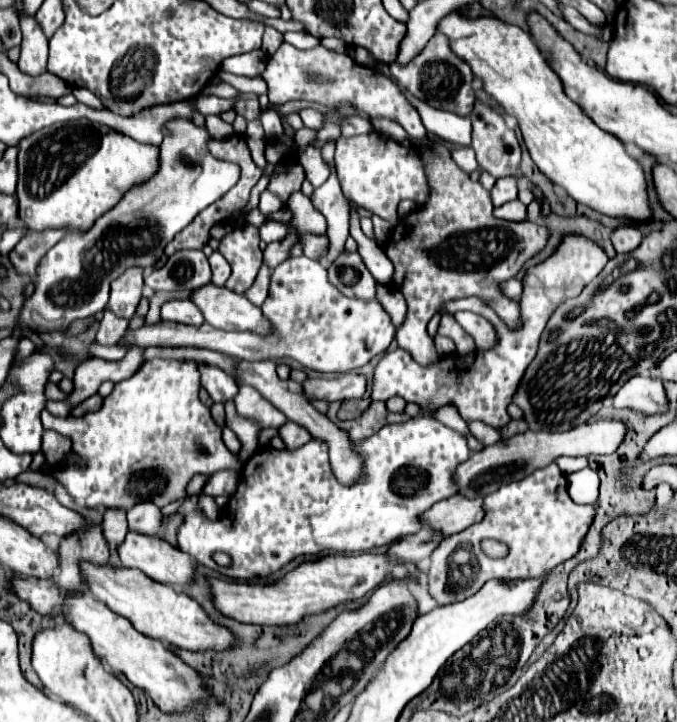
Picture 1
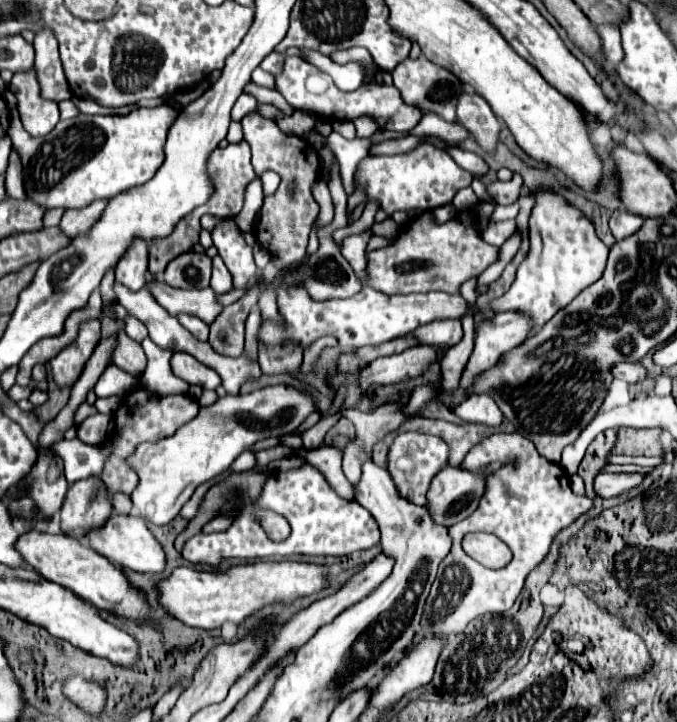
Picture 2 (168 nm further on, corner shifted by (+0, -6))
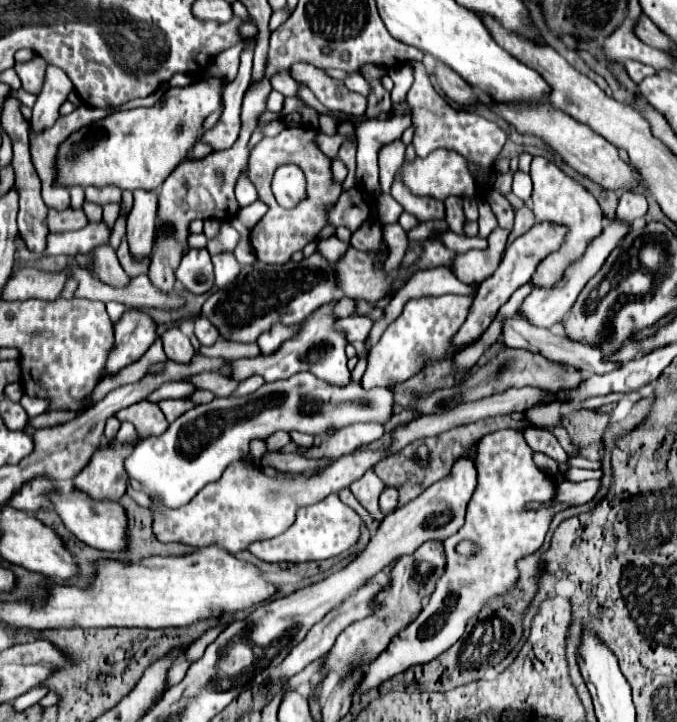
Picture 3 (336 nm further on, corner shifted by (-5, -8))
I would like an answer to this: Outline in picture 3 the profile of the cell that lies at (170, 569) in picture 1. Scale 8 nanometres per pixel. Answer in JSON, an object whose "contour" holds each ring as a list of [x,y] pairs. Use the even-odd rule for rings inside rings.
{"contour":[[[58,489],[52,493],[52,505],[54,511],[60,515],[64,525],[86,545],[100,549],[100,551],[110,551],[110,553],[122,553],[128,551],[130,543],[130,531],[128,531],[128,515],[120,503],[114,501],[92,501],[88,495],[80,491],[62,491]]]}

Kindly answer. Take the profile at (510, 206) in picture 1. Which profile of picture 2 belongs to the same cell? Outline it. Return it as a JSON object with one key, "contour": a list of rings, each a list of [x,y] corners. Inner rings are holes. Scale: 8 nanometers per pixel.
{"contour":[[[503,221],[503,223],[489,223],[483,231],[483,241],[491,243],[493,247],[501,247],[507,237],[515,233],[515,221]]]}

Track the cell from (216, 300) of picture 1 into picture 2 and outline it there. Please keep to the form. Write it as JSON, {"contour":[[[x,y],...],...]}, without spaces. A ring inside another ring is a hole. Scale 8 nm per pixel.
{"contour":[[[149,281],[147,283],[151,295],[155,297],[155,301],[159,305],[163,305],[163,309],[167,309],[169,315],[179,315],[179,313],[187,313],[187,315],[195,315],[199,319],[203,319],[207,325],[221,313],[221,305],[217,303],[217,295],[211,287],[207,289],[175,289],[175,287],[167,287],[167,283],[163,281]]]}

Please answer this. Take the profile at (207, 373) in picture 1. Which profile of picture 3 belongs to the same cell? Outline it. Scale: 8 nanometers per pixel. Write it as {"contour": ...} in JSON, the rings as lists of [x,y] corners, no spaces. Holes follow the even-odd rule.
{"contour":[[[170,329],[162,335],[162,341],[164,341],[164,351],[168,355],[170,361],[174,363],[182,363],[182,365],[188,365],[192,363],[196,351],[190,343],[190,339],[180,331],[180,329]]]}

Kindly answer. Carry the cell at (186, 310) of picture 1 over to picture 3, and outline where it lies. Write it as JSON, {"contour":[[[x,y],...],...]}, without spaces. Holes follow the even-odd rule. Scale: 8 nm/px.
{"contour":[[[200,317],[194,323],[194,335],[198,337],[200,345],[212,345],[218,339],[218,329],[210,321],[206,321],[206,317]]]}

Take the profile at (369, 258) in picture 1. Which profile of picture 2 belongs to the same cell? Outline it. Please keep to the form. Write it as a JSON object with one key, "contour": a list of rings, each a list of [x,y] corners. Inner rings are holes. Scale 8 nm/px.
{"contour":[[[377,131],[373,137],[369,139],[341,139],[339,133],[331,133],[327,137],[327,147],[335,153],[337,161],[339,161],[339,173],[341,173],[341,181],[343,181],[343,187],[345,191],[351,195],[355,189],[353,189],[353,175],[355,175],[355,169],[359,165],[361,159],[365,159],[369,155],[369,149],[371,149],[371,143],[379,143],[379,141],[385,141],[385,139],[391,139],[391,137],[399,137],[397,133],[389,133],[389,131]]]}

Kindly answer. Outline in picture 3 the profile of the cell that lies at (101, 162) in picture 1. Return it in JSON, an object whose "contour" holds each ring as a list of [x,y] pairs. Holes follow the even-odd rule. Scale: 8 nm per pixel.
{"contour":[[[196,81],[188,87],[170,87],[164,97],[154,107],[138,107],[128,111],[112,113],[100,121],[94,121],[78,131],[74,131],[64,143],[60,143],[56,153],[56,187],[106,187],[114,185],[122,191],[158,191],[166,177],[176,169],[176,165],[186,157],[188,149],[196,143],[198,131],[204,117],[220,109],[222,103],[222,81]]]}

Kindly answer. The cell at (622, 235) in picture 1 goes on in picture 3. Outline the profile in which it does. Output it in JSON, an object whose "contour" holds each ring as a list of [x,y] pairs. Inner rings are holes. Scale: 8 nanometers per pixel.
{"contour":[[[622,193],[618,209],[616,209],[616,219],[620,219],[620,223],[632,227],[632,223],[636,219],[646,215],[646,209],[648,209],[648,203],[646,203],[644,195],[640,195],[640,193]]]}

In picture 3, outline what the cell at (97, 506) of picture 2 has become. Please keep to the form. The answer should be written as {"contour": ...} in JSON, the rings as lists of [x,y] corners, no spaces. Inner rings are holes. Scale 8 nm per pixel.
{"contour":[[[104,445],[94,451],[90,463],[74,477],[74,489],[86,493],[94,501],[118,501],[126,493],[124,457],[132,453],[134,445]]]}

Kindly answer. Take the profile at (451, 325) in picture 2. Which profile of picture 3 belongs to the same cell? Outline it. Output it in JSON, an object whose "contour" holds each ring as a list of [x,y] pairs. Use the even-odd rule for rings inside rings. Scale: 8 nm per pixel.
{"contour":[[[442,295],[408,301],[402,315],[388,325],[378,345],[372,347],[368,355],[368,369],[362,377],[362,387],[372,389],[400,385],[416,375],[424,361],[432,361],[432,357],[444,357],[444,353],[448,353],[448,341],[452,333],[456,333],[466,321],[468,305],[472,305],[472,297],[464,295]]]}

